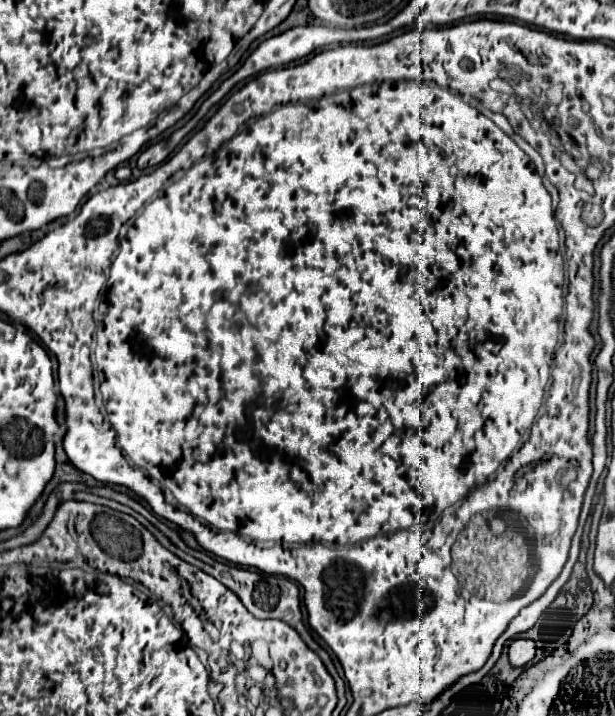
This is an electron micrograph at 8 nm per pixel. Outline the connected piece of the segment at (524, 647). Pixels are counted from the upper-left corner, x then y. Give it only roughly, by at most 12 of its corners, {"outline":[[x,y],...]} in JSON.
{"outline":[[515,639],[509,645],[511,667],[523,667],[535,657],[535,643]]}

